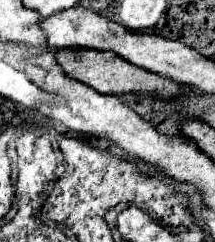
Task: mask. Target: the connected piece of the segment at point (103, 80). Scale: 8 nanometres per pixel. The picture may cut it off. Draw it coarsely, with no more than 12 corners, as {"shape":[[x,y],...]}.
{"shape":[[112,51],[56,53],[66,77],[98,93],[156,93],[178,83],[140,69]]}

